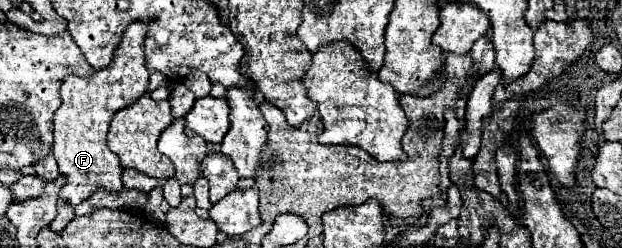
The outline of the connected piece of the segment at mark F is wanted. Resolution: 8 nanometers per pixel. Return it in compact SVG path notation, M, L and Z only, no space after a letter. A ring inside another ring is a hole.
M132 22L132 26L126 28L122 42L118 44L118 50L114 54L112 64L106 70L94 70L92 76L86 78L78 78L78 76L68 76L60 88L60 96L62 96L62 106L56 110L54 114L54 146L52 146L52 154L60 166L60 174L66 178L66 184L60 192L60 200L58 200L58 216L54 218L54 222L50 224L50 228L54 232L62 232L68 222L74 220L74 208L88 200L96 190L104 188L108 192L120 192L122 190L122 166L120 160L114 152L108 150L106 146L106 134L112 122L112 116L130 106L132 102L136 102L148 88L148 70L144 64L144 36L146 36L146 26L142 22Z

